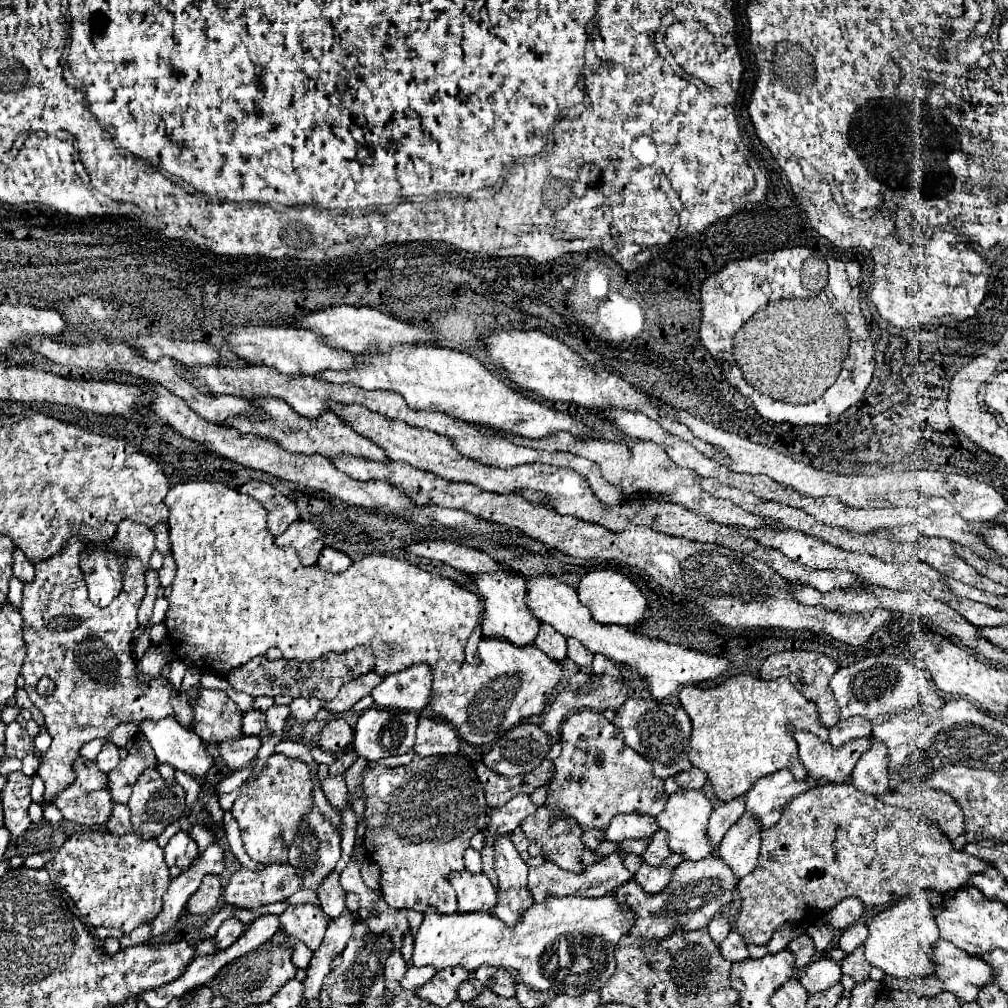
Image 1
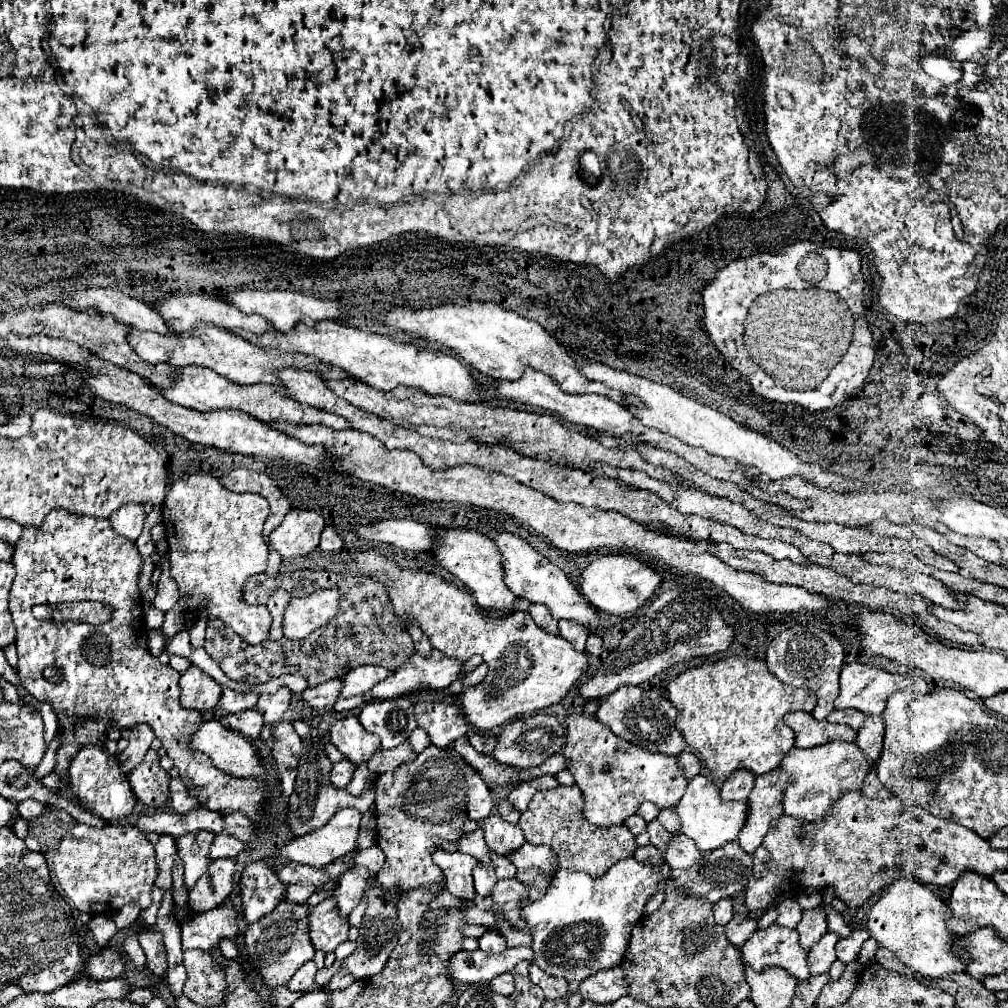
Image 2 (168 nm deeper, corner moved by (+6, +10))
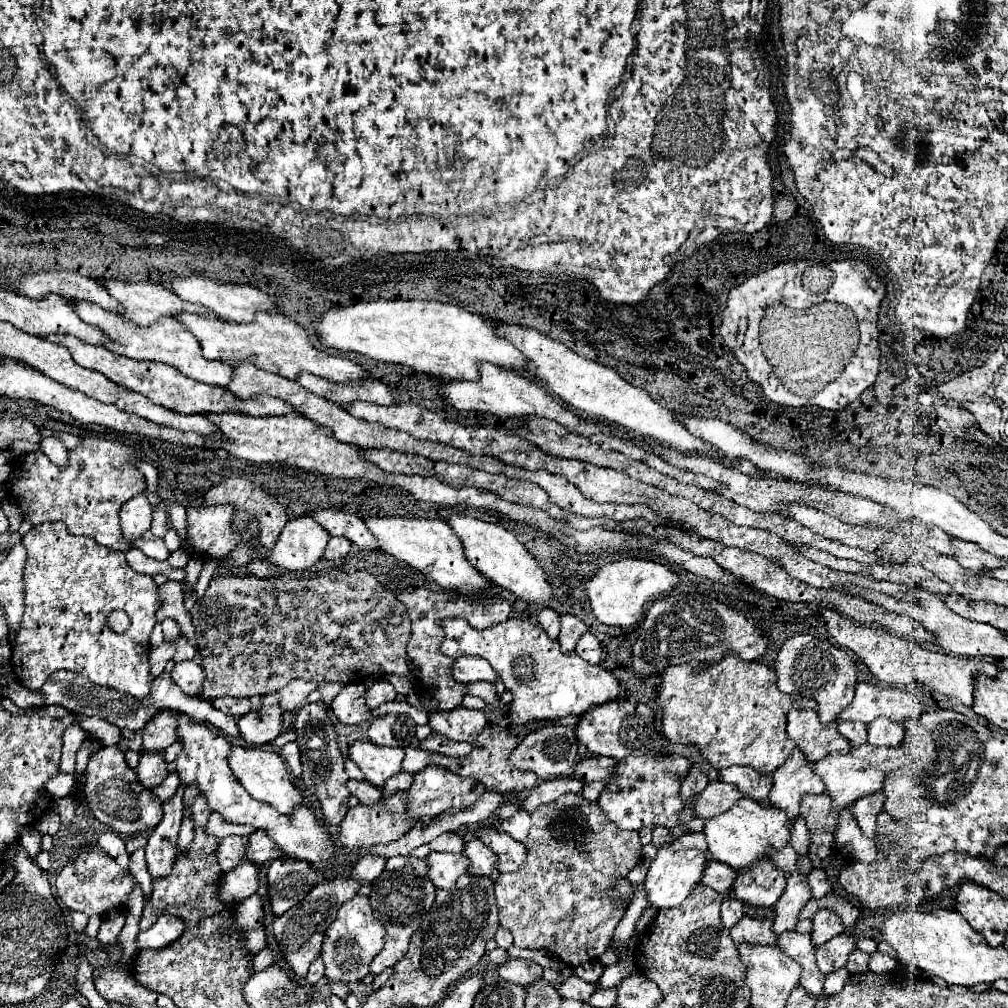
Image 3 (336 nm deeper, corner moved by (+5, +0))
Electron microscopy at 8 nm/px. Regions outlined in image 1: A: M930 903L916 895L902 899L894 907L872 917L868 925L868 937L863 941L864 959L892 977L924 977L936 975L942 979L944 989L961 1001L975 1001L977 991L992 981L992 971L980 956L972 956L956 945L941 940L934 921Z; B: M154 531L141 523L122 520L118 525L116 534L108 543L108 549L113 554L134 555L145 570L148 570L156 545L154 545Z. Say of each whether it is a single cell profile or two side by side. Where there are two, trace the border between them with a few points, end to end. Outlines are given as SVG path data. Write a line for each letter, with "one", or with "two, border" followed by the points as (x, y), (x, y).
A: two, border (940, 940), (929, 951), (933, 973)
B: one

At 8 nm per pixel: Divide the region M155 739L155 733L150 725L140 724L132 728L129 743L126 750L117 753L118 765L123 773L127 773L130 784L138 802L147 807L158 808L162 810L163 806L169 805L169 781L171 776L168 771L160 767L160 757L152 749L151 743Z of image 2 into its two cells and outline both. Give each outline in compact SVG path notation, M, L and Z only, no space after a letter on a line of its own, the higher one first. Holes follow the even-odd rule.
M140 724L132 728L126 750L117 753L118 765L123 773L130 773L130 770L142 763L146 752L151 748L153 739L155 733L150 725Z
M150 749L142 763L130 770L127 775L138 802L149 808L162 810L165 804L169 805L171 776L160 767L160 759L158 753Z

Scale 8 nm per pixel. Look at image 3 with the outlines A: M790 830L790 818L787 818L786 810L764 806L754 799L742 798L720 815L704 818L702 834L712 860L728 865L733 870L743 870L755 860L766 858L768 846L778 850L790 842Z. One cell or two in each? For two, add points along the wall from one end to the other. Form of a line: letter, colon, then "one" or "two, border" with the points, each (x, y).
A: one

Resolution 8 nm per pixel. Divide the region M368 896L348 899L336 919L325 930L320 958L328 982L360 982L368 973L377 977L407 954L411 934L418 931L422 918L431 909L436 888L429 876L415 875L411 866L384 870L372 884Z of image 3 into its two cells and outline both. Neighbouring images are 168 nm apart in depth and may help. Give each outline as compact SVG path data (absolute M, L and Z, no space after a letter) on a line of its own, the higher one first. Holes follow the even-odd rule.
M411 866L397 870L384 870L372 884L370 898L373 916L381 922L386 930L386 943L370 963L370 973L377 977L387 967L394 967L395 963L407 954L411 934L418 931L422 918L431 909L435 900L436 888L429 880L429 876L415 875Z
M356 894L354 899L348 899L325 930L320 951L325 981L360 982L370 973L370 963L385 946L385 937L385 927L373 916L370 898Z

